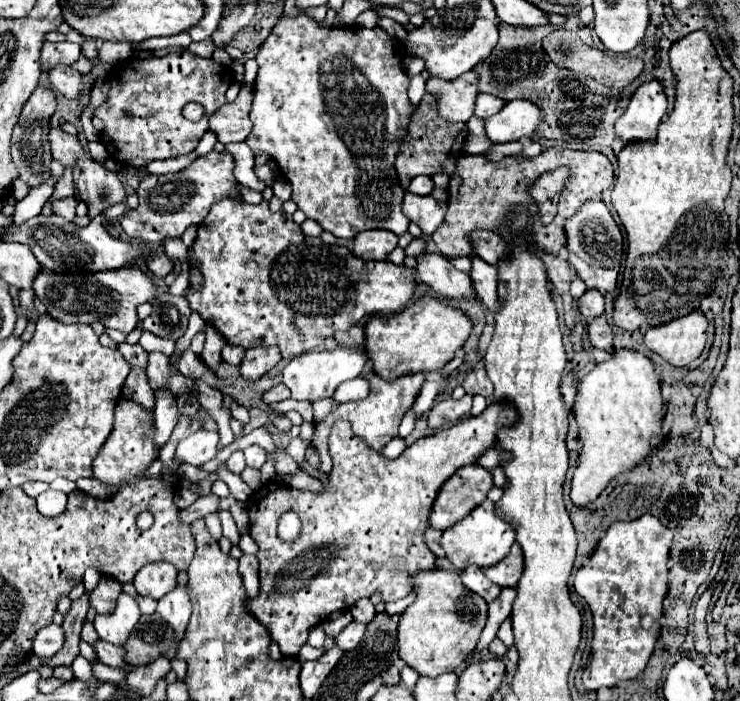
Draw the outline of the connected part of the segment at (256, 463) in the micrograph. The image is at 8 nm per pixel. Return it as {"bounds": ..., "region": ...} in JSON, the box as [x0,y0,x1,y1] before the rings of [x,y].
{"bounds":[243,445,265,469],"region":[[[251,445],[251,447],[243,449],[243,453],[245,453],[247,465],[251,465],[255,469],[261,469],[261,465],[265,463],[265,449],[259,445]]]}

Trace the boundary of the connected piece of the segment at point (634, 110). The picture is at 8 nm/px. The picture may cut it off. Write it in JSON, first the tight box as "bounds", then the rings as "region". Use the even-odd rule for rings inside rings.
{"bounds":[615,81,667,143],"region":[[[647,81],[633,93],[627,111],[615,123],[615,131],[623,139],[623,143],[641,141],[641,139],[651,141],[655,139],[657,125],[663,121],[665,111],[667,111],[667,95],[663,93],[663,85],[659,85],[659,81]]]}

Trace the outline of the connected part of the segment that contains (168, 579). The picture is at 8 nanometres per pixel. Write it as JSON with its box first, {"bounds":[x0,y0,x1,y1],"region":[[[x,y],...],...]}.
{"bounds":[133,561,179,599],"region":[[[155,561],[139,569],[133,585],[139,595],[161,599],[177,585],[177,573],[179,571],[175,571],[173,565],[167,565],[167,561]]]}

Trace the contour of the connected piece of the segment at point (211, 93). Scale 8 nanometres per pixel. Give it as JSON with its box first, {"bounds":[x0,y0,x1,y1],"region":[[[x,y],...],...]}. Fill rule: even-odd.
{"bounds":[95,49,231,167],"region":[[[187,49],[165,57],[129,59],[115,65],[109,73],[111,89],[107,101],[95,109],[95,115],[105,123],[101,141],[111,157],[129,167],[145,167],[155,159],[191,153],[209,129],[211,113],[225,105],[225,91],[231,85],[231,79],[231,67],[217,65],[211,59],[201,59]],[[189,101],[205,107],[205,115],[197,123],[191,123],[181,115],[183,105]],[[125,113],[131,113],[133,119],[127,121]]]}

